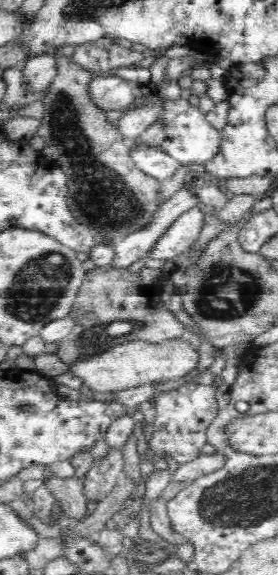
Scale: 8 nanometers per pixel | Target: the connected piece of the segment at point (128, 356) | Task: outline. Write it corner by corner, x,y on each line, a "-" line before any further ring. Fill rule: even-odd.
187,335
170,336
161,340
134,340
116,344
110,351
96,357
88,357
70,366
71,372
83,380
84,385
94,392
112,392
141,386
154,386
170,380
180,381
198,365
198,351

